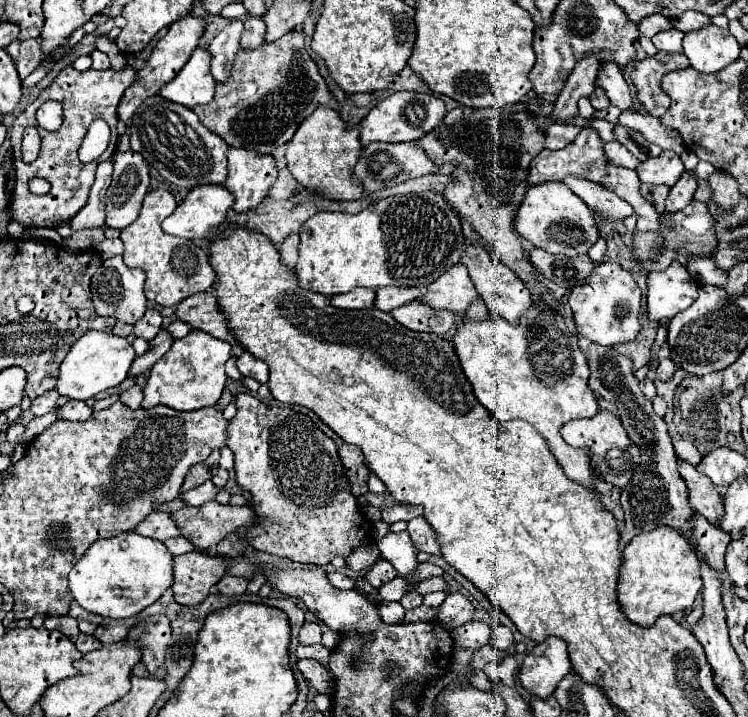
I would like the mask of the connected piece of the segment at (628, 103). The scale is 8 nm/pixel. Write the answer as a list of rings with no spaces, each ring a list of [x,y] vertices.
[[[603,65],[601,73],[597,75],[597,85],[605,89],[607,97],[611,99],[611,105],[619,107],[623,113],[633,111],[631,89],[615,65]]]

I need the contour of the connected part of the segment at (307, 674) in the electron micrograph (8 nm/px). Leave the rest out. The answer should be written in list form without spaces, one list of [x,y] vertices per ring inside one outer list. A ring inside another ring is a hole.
[[[301,659],[297,661],[297,669],[319,693],[327,693],[331,681],[329,681],[329,671],[321,663],[317,663],[315,659]]]

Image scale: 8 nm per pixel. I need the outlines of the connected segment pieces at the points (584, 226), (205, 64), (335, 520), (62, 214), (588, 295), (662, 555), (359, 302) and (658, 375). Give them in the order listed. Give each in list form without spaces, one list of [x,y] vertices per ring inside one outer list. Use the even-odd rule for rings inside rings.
[[[545,183],[529,187],[515,211],[513,227],[519,237],[531,241],[535,247],[545,249],[547,253],[563,253],[567,257],[587,253],[589,247],[599,239],[593,211],[565,183]]]
[[[197,47],[191,59],[185,63],[185,67],[179,71],[179,75],[173,81],[169,81],[159,91],[159,95],[185,107],[209,103],[215,95],[215,79],[209,75],[209,65],[209,51]]]
[[[247,393],[237,395],[235,405],[237,415],[229,421],[227,447],[235,453],[237,485],[251,495],[253,509],[257,513],[257,523],[245,533],[245,541],[253,549],[287,557],[303,565],[327,565],[335,555],[349,557],[349,553],[361,543],[375,541],[371,537],[373,525],[359,509],[357,497],[351,493],[351,485],[339,459],[337,445],[331,437],[317,429],[307,415],[297,413],[287,405],[267,407]]]
[[[65,67],[57,79],[39,95],[39,99],[35,103],[31,103],[17,119],[15,125],[9,133],[11,143],[13,143],[13,165],[15,165],[15,189],[11,193],[11,201],[9,201],[9,215],[11,221],[17,221],[23,227],[57,227],[61,223],[69,223],[87,203],[89,197],[89,189],[93,185],[93,177],[95,177],[95,169],[101,161],[107,161],[115,149],[117,149],[117,105],[123,97],[123,91],[133,83],[133,77],[137,75],[135,69],[125,67],[123,71],[95,71],[95,69],[87,69],[87,71],[77,71],[73,67]],[[45,101],[59,101],[63,105],[63,125],[57,131],[45,131],[43,127],[39,127],[37,119],[35,119],[35,111],[45,103]],[[95,119],[103,119],[107,121],[107,125],[111,127],[111,143],[107,147],[107,151],[91,163],[81,163],[77,159],[77,151],[81,147],[81,141],[87,133],[87,125],[91,125],[91,121]],[[25,127],[35,127],[43,139],[41,143],[41,153],[37,157],[35,163],[25,165],[21,161],[21,139],[23,139],[23,131]],[[33,177],[43,177],[51,183],[51,191],[47,195],[33,195],[29,193],[29,179]]]
[[[601,263],[583,281],[583,285],[573,287],[569,307],[573,311],[573,321],[581,337],[603,347],[615,347],[633,341],[639,333],[639,305],[641,289],[637,287],[631,273],[621,269],[617,263]]]
[[[655,529],[653,533],[641,533],[623,549],[617,581],[617,601],[625,617],[639,625],[651,627],[657,617],[673,615],[693,607],[695,597],[701,593],[701,575],[697,573],[699,561],[689,549],[689,541],[673,529]]]
[[[353,289],[341,297],[331,297],[331,305],[337,309],[371,309],[375,305],[373,289]]]
[[[661,359],[659,365],[657,365],[657,369],[655,369],[655,379],[659,379],[659,381],[671,381],[673,373],[675,373],[675,365],[673,365],[673,361],[669,361],[669,359]]]

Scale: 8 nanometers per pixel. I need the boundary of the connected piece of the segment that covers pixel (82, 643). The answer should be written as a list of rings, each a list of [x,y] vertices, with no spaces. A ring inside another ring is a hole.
[[[79,635],[77,639],[75,639],[75,647],[85,655],[85,653],[89,653],[89,651],[93,651],[93,649],[99,649],[101,647],[101,643],[93,637],[93,635]]]

